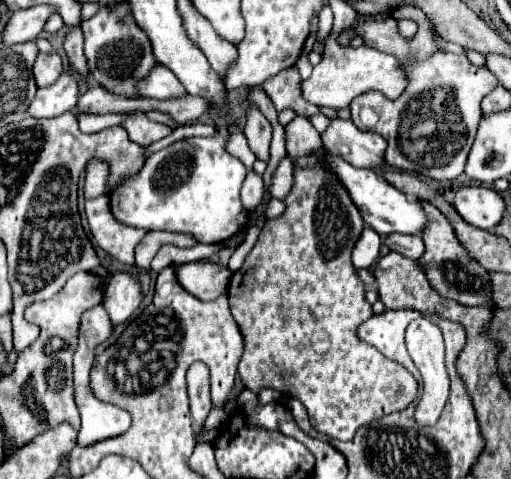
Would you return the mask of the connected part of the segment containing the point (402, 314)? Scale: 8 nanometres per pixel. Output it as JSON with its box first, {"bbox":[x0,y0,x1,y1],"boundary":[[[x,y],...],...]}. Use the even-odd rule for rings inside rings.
{"bbox":[357,310,422,396],"boundary":[[[385,310],[381,314],[373,314],[369,320],[359,324],[357,336],[363,342],[381,350],[381,354],[385,358],[391,358],[391,360],[403,364],[418,381],[419,396],[422,393],[422,377],[405,348],[405,328],[407,328],[409,320],[415,320],[417,316],[421,316],[421,314],[415,310]]]}

